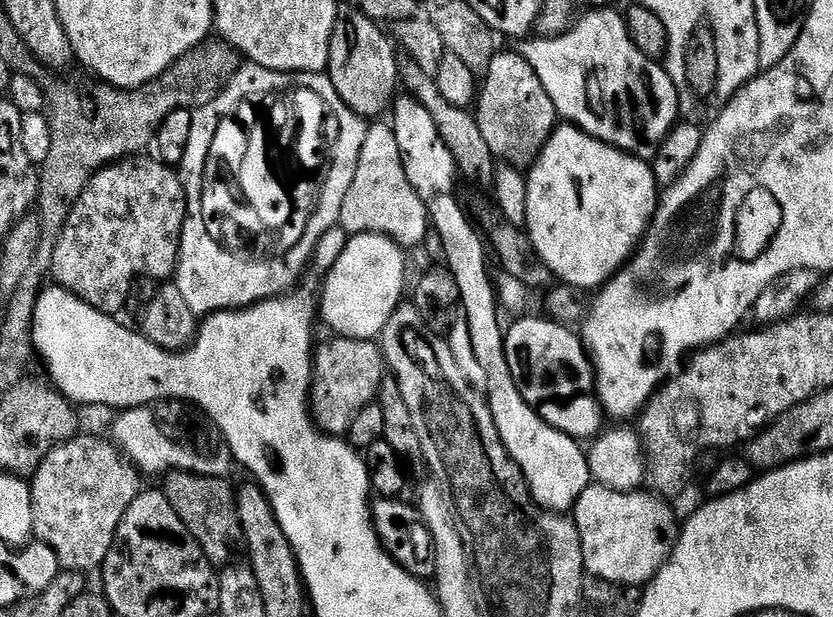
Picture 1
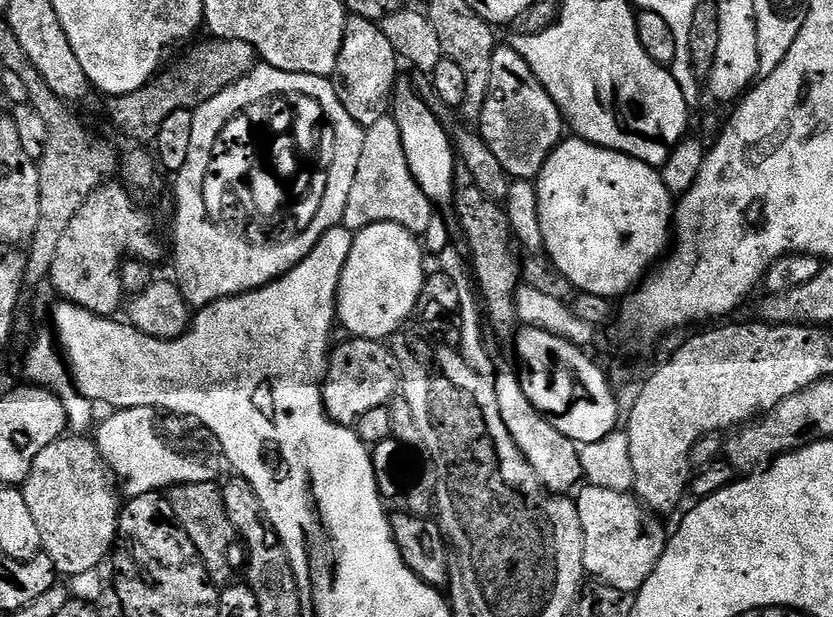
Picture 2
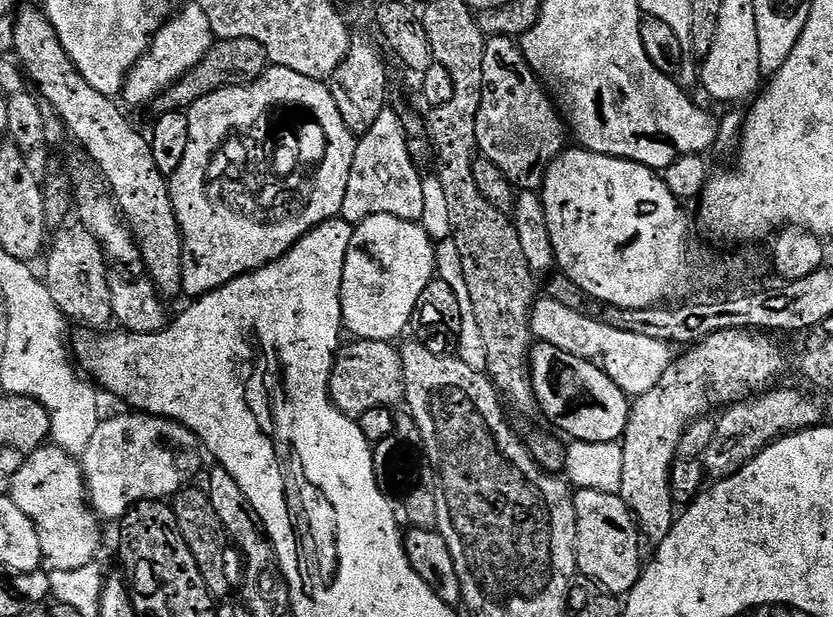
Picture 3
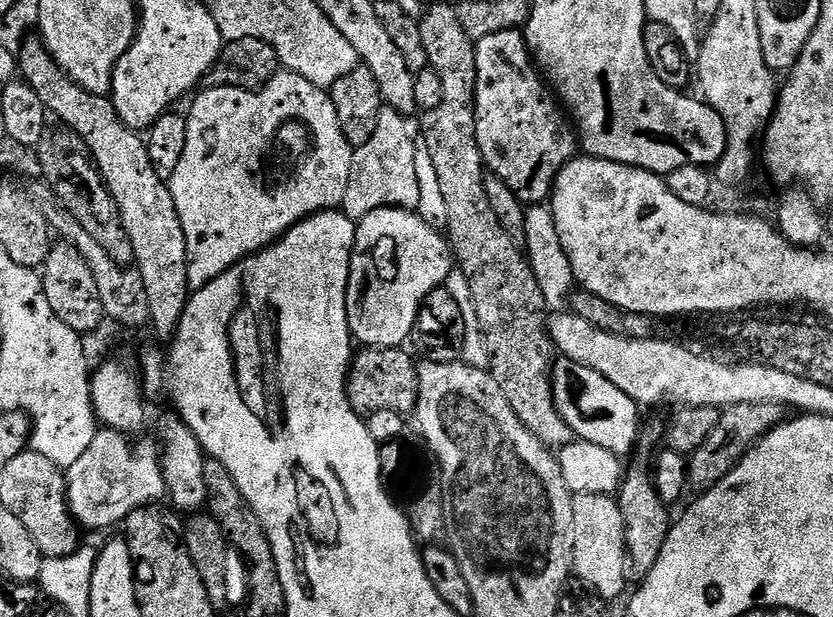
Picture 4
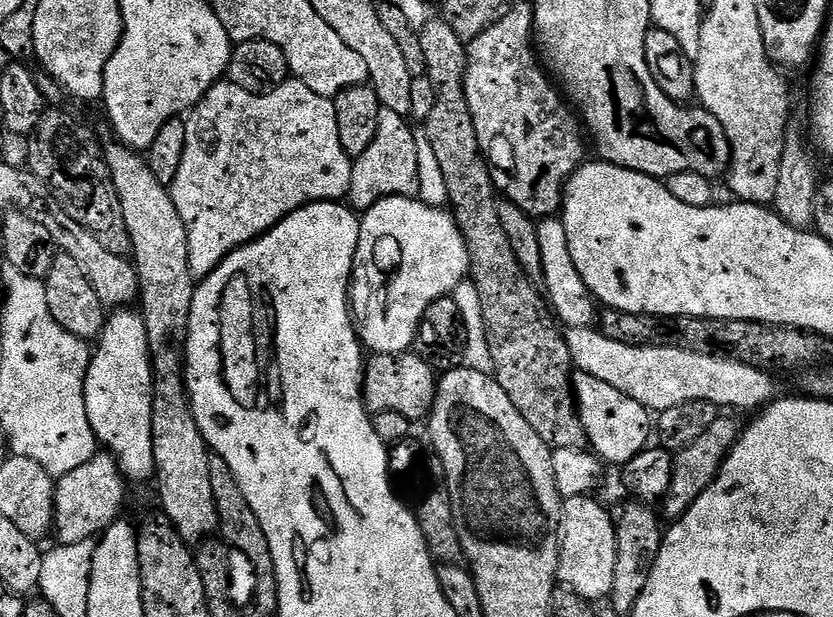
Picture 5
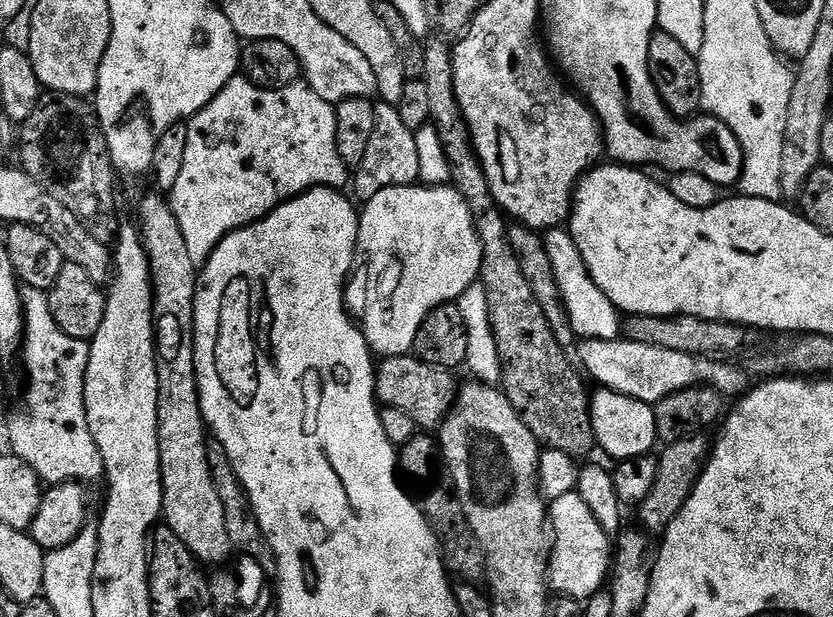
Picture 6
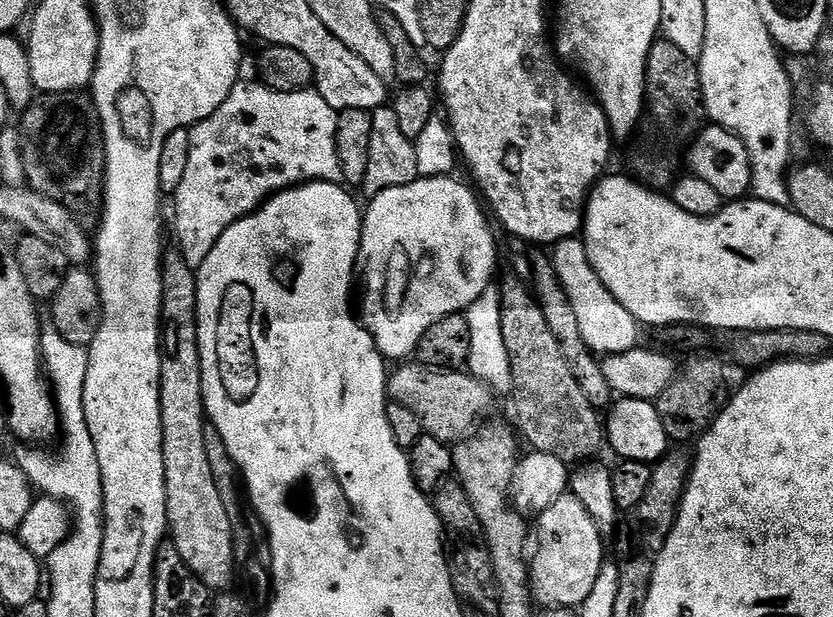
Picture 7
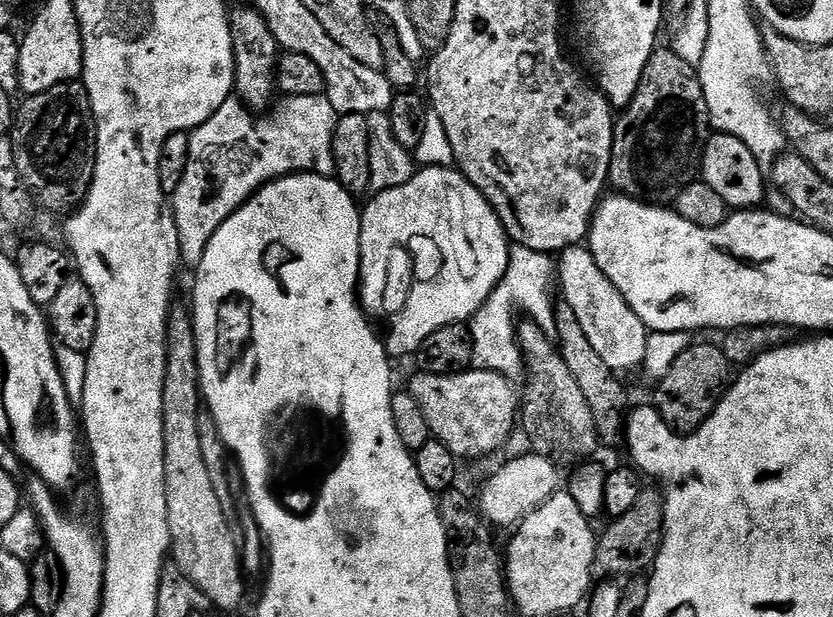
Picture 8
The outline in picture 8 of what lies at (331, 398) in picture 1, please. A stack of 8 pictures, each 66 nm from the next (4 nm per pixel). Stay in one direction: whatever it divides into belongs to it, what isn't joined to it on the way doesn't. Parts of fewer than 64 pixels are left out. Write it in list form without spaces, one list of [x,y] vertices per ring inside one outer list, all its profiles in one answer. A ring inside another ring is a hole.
[[[473,367],[467,372],[455,372],[449,376],[430,374],[417,371],[416,377],[406,384],[407,391],[411,392],[414,402],[422,406],[422,414],[426,414],[426,422],[430,426],[433,437],[450,450],[461,461],[476,460],[479,456],[488,456],[496,452],[512,436],[512,427],[517,427],[521,397],[513,381],[508,380],[497,372],[487,372]]]

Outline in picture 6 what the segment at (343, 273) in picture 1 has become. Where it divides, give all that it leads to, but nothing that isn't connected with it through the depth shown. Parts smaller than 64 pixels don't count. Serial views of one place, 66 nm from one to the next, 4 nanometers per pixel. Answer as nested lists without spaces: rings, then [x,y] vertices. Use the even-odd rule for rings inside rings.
[[[409,186],[406,188],[387,188],[374,198],[370,198],[363,205],[359,213],[360,229],[358,230],[358,242],[356,251],[358,253],[358,264],[368,271],[368,281],[364,284],[364,324],[362,331],[368,347],[372,349],[377,357],[385,356],[406,356],[416,347],[416,339],[420,333],[422,322],[428,317],[439,304],[450,304],[459,301],[460,295],[465,292],[471,284],[477,283],[480,279],[480,267],[482,266],[482,242],[476,233],[476,223],[472,217],[472,211],[462,198],[462,194],[451,186],[425,187]]]

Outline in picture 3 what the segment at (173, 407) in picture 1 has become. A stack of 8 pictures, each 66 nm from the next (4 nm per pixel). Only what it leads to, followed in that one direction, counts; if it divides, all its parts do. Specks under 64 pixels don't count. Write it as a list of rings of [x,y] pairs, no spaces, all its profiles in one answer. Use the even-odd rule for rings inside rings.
[[[135,410],[125,413],[125,416],[112,416],[109,420],[108,417],[101,419],[98,430],[94,430],[94,438],[90,438],[90,446],[86,446],[82,454],[82,475],[88,502],[92,505],[92,511],[104,522],[123,520],[133,504],[144,500],[175,497],[189,483],[188,476],[195,474],[196,463],[206,456],[200,437],[180,421]]]

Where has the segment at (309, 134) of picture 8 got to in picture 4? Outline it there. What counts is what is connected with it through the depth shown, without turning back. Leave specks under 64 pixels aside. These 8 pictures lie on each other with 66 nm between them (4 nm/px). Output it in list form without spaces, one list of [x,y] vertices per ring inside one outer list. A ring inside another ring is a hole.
[[[277,72],[259,92],[247,92],[241,88],[204,88],[201,93],[192,109],[186,112],[186,154],[182,154],[178,170],[174,170],[174,178],[166,182],[186,234],[188,287],[192,290],[206,287],[240,260],[275,244],[299,220],[305,220],[315,212],[339,209],[346,198],[354,151],[342,134],[338,110],[334,110],[331,95],[293,72]],[[292,121],[308,128],[311,148],[297,163],[300,165],[296,172],[268,172],[268,155],[274,151],[277,132],[284,123]]]

